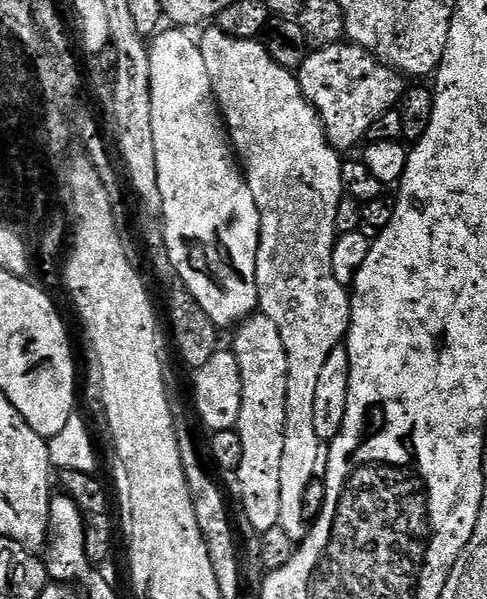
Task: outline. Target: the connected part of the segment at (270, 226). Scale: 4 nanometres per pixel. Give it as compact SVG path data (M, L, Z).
M207 28L203 35L198 35L197 41L201 48L201 56L205 60L205 69L209 72L211 87L215 93L215 101L219 103L219 112L223 116L227 133L231 136L231 144L241 169L249 184L249 192L253 192L253 200L259 209L259 247L257 248L257 284L259 285L259 310L273 324L277 324L277 332L281 332L281 344L285 344L285 356L289 364L287 373L287 395L285 396L285 452L281 456L281 516L279 526L285 528L289 539L298 544L307 535L309 526L302 516L304 507L305 490L311 481L317 478L315 469L321 466L321 443L317 436L313 411L315 411L315 394L317 393L317 383L321 377L321 367L325 365L325 360L329 360L329 352L337 348L347 337L347 330L351 327L351 294L348 287L341 285L337 276L333 276L333 248L337 237L336 224L338 205L345 197L341 170L344 159L340 151L332 146L327 138L327 129L323 126L323 119L320 118L314 106L301 92L298 77L290 69L283 67L267 51L266 45L262 41L254 38L234 38L217 28Z

